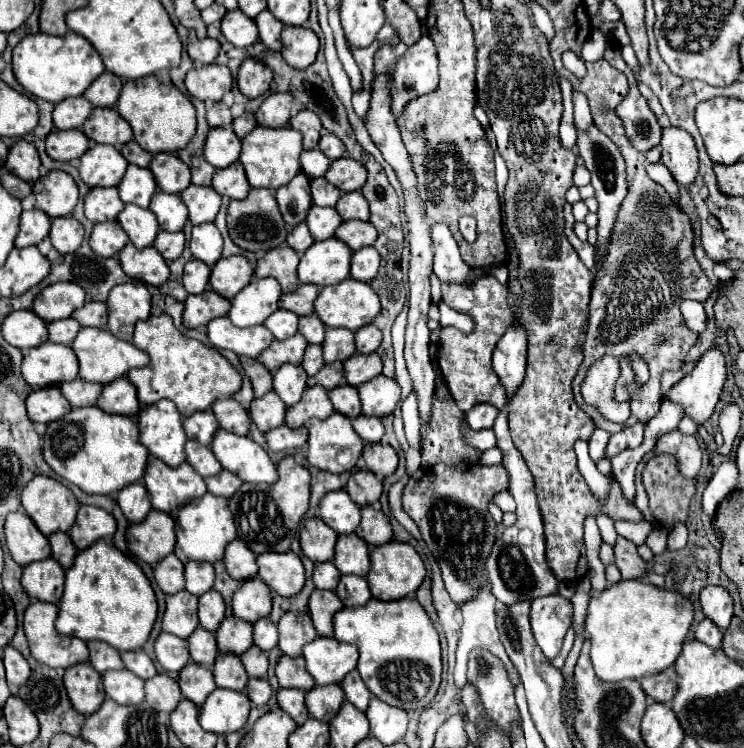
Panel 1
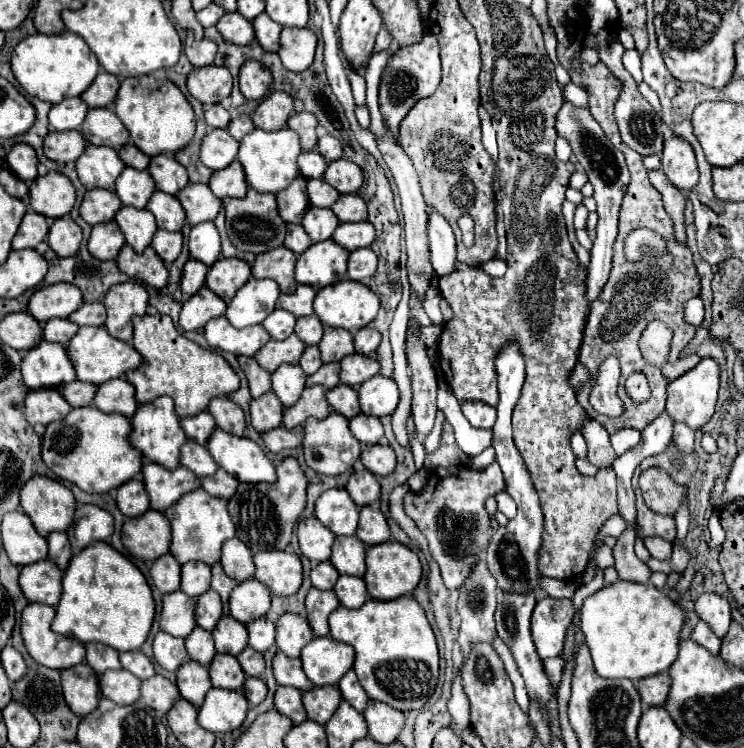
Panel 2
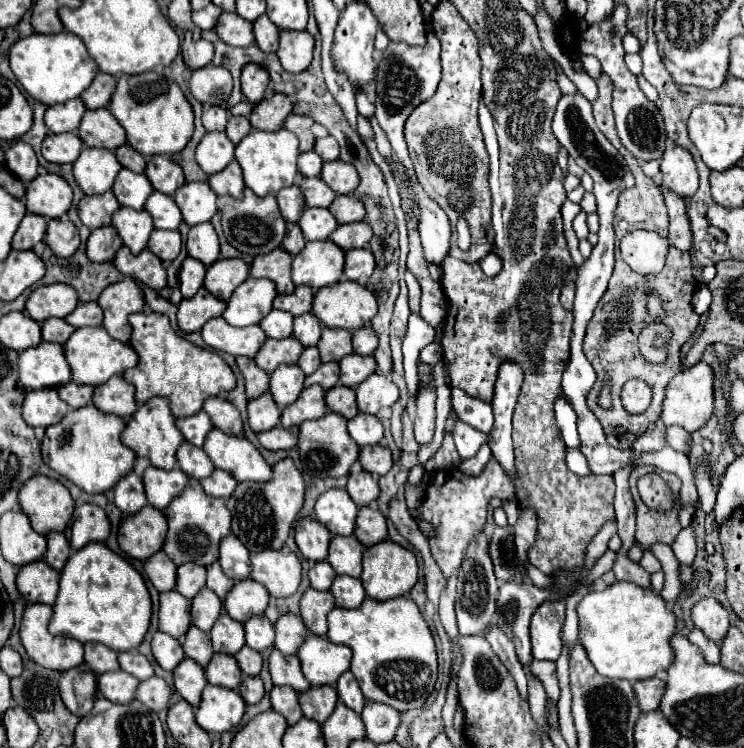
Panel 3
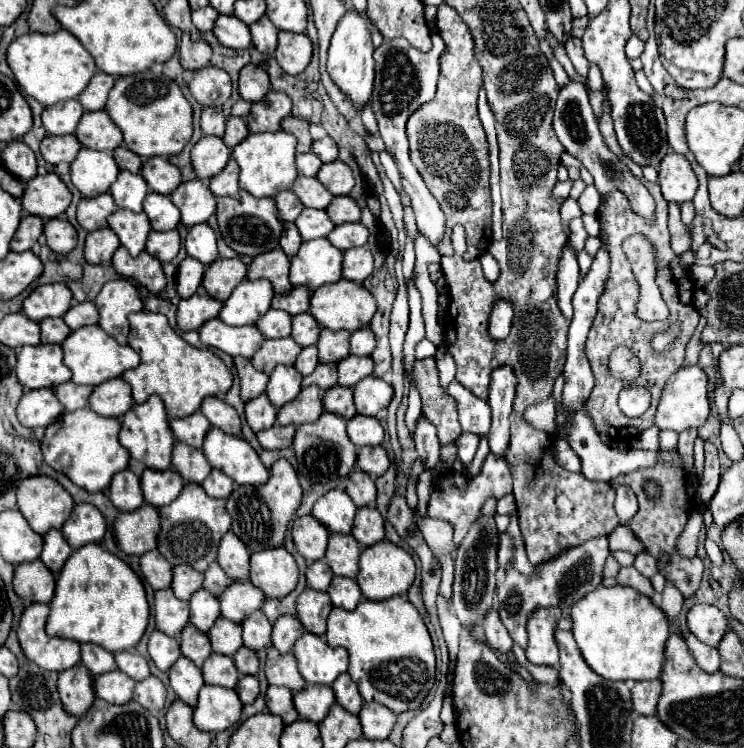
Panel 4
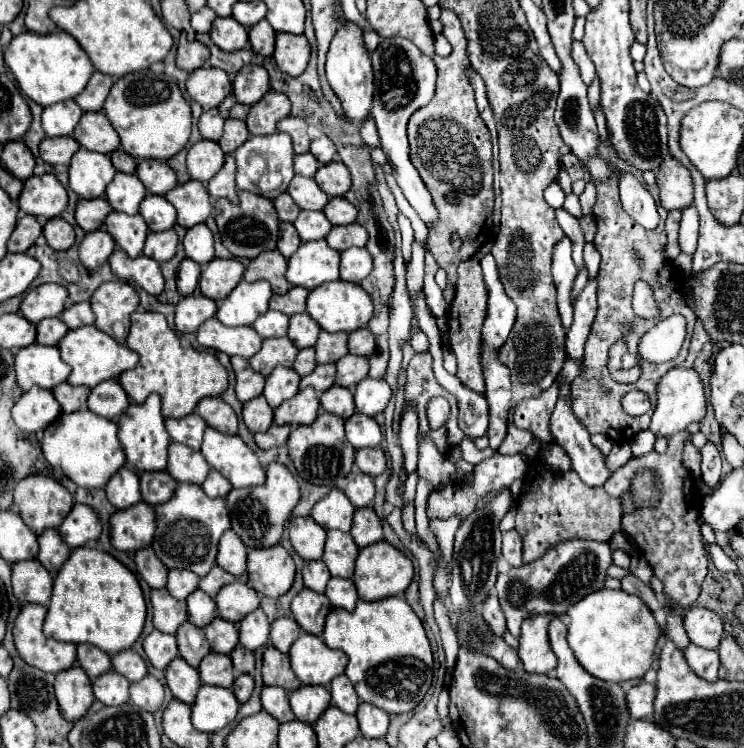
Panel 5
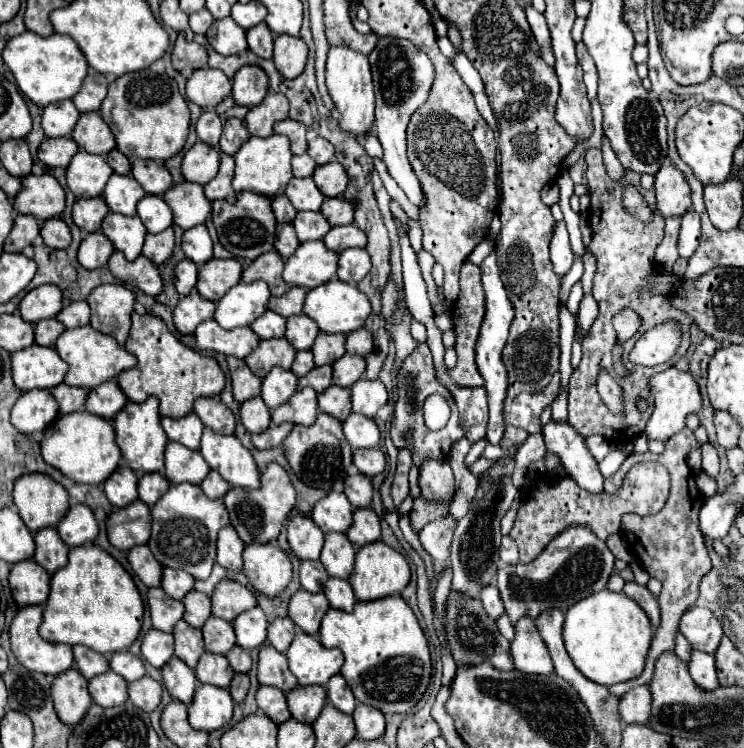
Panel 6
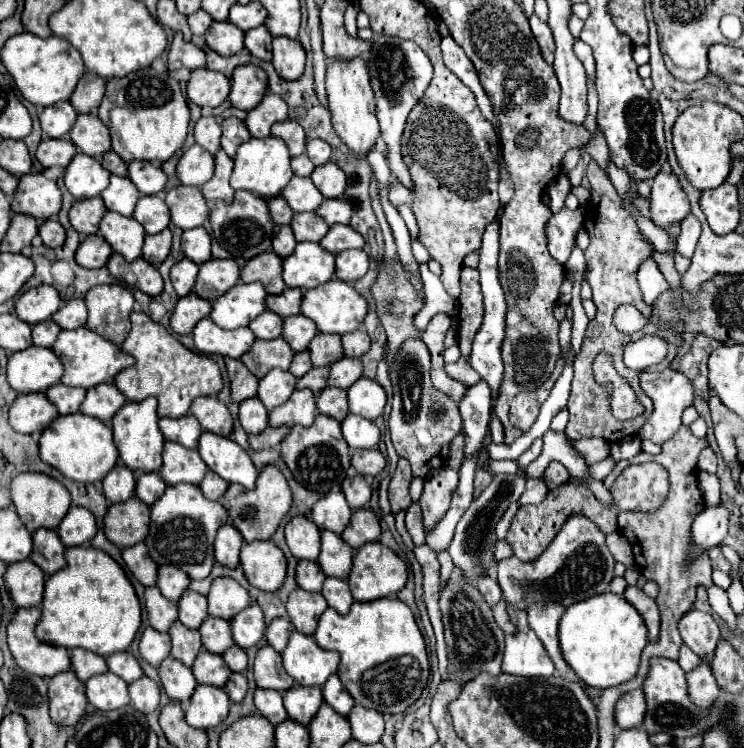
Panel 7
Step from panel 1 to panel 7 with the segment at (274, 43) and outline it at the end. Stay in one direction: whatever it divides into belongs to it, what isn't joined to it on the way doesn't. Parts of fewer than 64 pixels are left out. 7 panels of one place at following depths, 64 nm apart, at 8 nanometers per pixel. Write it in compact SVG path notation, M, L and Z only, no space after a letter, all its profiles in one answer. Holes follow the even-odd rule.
M266 26L248 30L244 36L244 46L258 60L268 60L268 62L272 60L272 36L266 30Z

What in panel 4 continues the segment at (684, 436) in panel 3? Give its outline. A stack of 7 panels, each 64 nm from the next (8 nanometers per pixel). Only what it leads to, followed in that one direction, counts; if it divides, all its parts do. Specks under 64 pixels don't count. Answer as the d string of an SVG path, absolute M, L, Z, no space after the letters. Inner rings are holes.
M670 430L660 432L660 450L674 450L678 444L678 434Z

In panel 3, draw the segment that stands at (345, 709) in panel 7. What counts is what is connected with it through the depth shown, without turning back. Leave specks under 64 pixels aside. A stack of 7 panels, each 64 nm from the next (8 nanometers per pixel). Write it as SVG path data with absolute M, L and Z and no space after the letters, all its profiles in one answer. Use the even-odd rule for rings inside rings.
M344 672L338 682L336 682L336 692L338 692L338 698L348 706L352 708L356 714L362 712L364 708L364 696L358 688L358 682L356 678L352 676L352 672Z

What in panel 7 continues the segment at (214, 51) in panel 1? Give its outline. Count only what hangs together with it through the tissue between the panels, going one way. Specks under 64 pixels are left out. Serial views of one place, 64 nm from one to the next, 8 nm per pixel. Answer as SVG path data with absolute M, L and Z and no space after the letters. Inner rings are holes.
M176 32L168 52L168 70L174 72L174 70L180 70L182 66L196 70L196 68L202 68L204 64L206 64L206 54L196 44L184 42L182 34Z

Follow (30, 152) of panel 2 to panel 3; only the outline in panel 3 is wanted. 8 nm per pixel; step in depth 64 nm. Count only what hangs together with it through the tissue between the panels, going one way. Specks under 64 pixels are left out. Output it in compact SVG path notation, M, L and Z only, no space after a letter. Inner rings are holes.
M16 140L12 142L6 152L6 166L8 170L18 176L22 182L30 182L32 178L38 176L36 168L38 168L38 160L36 160L36 154L32 150L32 146L24 144L22 140Z

